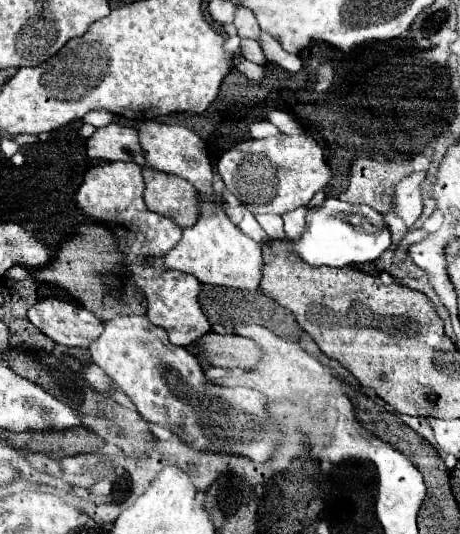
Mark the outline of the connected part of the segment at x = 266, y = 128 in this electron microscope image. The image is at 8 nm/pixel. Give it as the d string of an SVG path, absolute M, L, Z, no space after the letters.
M265 120L249 124L249 136L251 138L267 138L267 136L273 136L273 134L279 134L279 130Z

